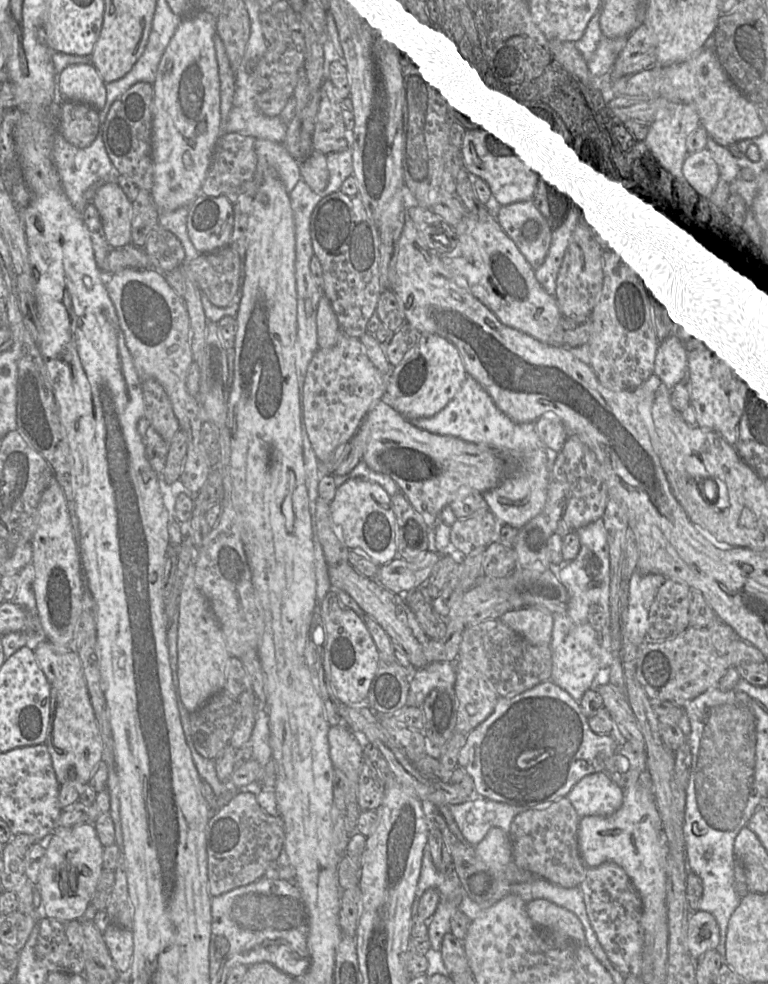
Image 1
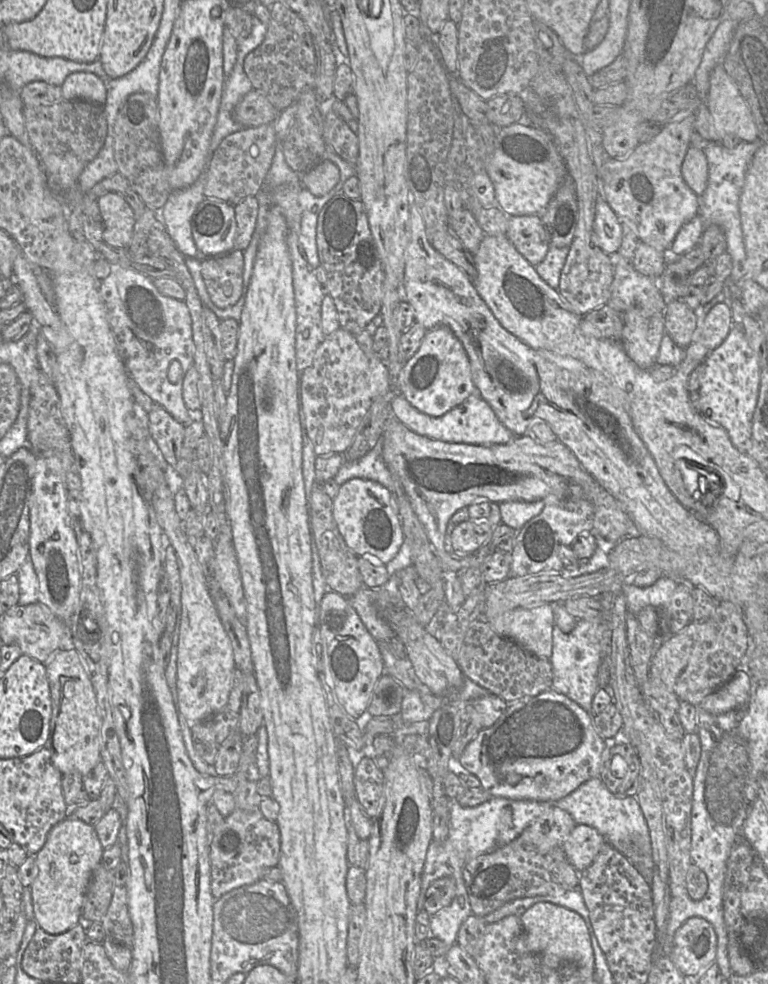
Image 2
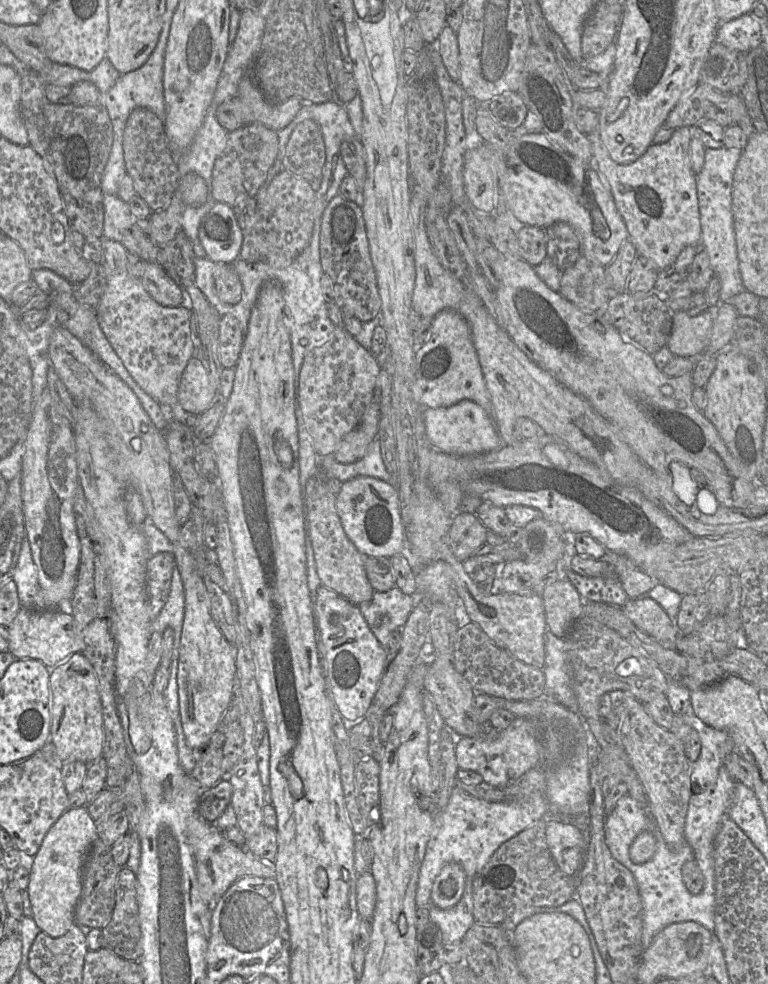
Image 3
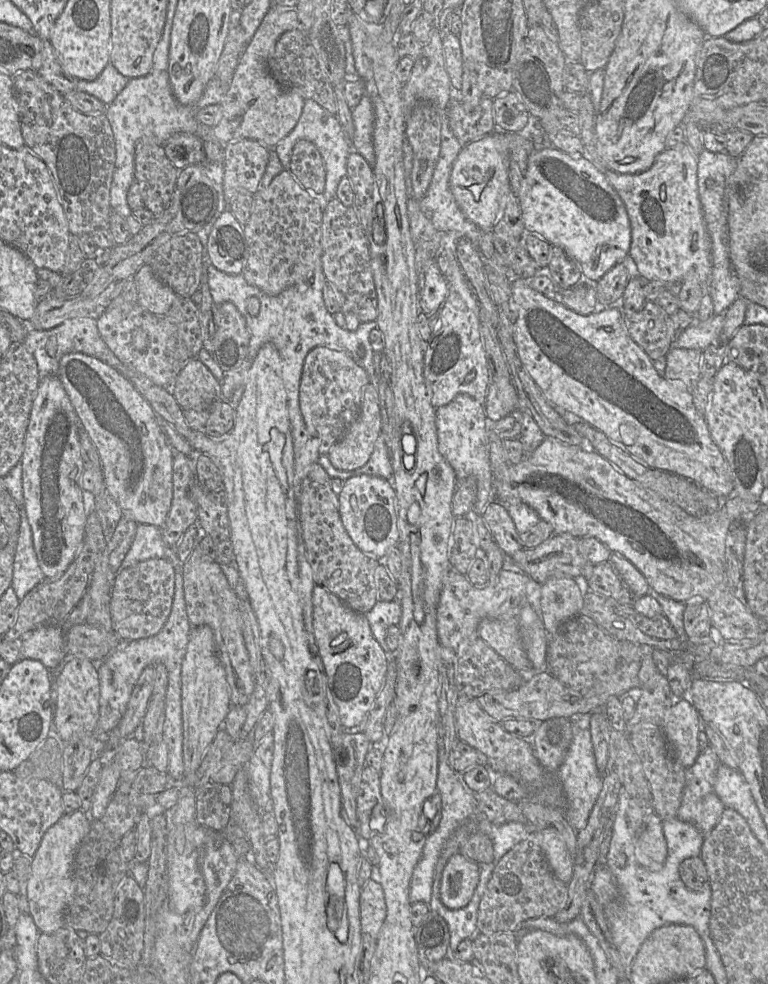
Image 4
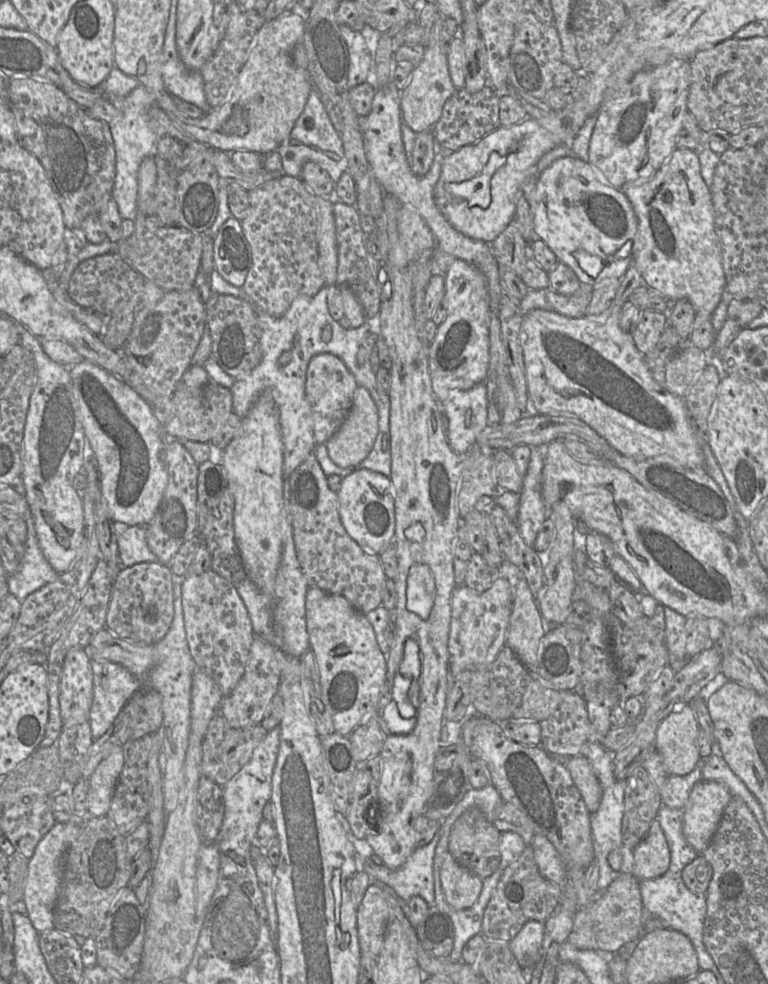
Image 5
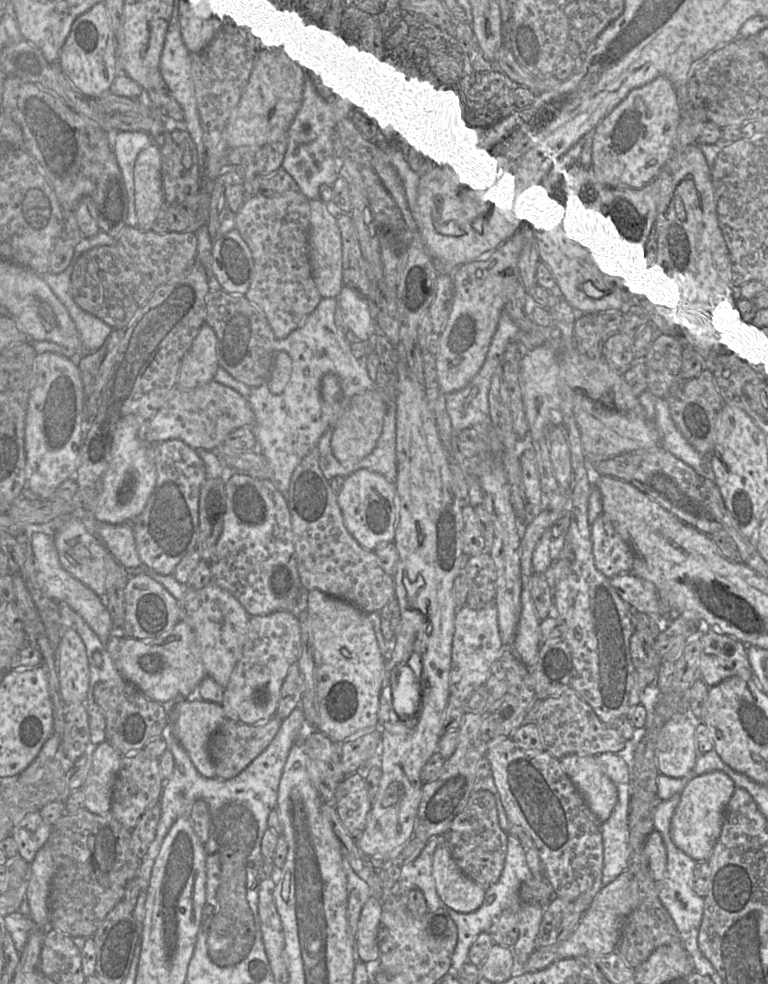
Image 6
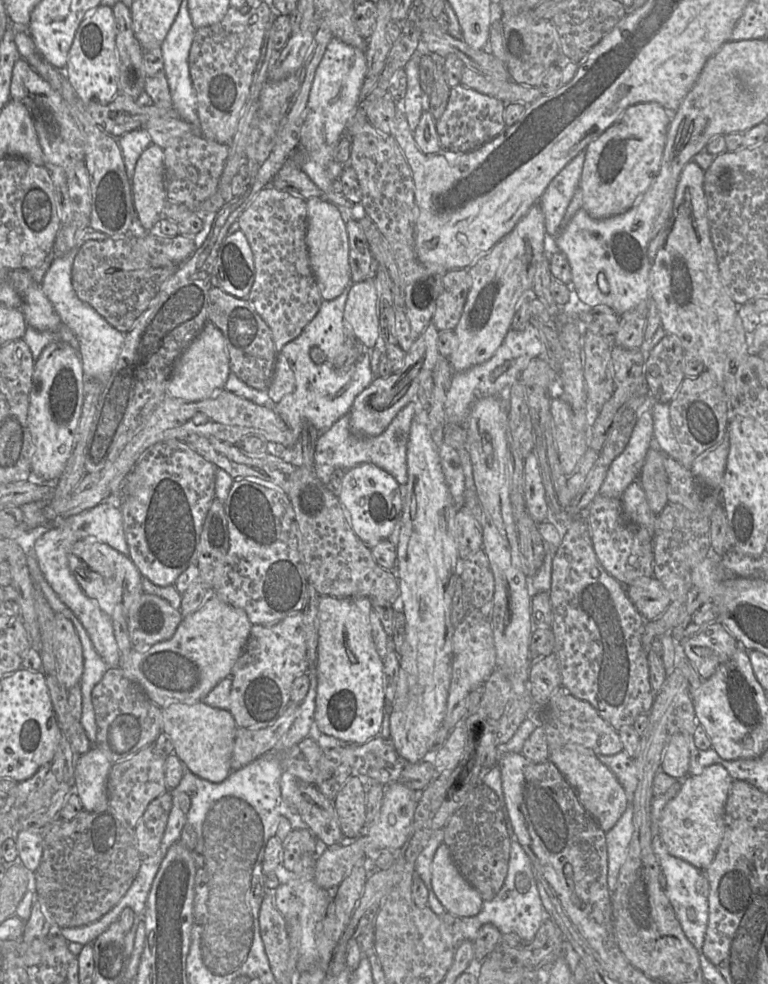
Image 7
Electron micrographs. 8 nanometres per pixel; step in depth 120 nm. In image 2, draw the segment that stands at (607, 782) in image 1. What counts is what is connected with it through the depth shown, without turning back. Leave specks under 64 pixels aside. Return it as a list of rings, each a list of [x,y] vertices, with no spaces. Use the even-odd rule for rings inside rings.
[[[600,777],[583,782],[554,805],[568,812],[576,824],[585,824],[595,828],[606,841],[624,855],[624,850],[637,846],[643,854],[643,863],[639,867],[650,881],[652,868],[652,845],[647,823],[635,796],[618,797],[612,794]]]

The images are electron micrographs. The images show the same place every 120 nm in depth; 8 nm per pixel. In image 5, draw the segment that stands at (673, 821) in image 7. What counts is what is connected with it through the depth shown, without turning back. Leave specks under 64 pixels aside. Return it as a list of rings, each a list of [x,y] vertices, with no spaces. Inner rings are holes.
[[[698,782],[684,808],[683,834],[701,855],[709,846],[732,795],[719,782]]]

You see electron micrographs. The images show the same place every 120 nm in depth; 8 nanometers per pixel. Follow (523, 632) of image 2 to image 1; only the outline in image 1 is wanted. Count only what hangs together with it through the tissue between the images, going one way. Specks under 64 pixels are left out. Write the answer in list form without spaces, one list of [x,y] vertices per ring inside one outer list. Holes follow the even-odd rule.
[[[525,606],[508,611],[499,619],[531,644],[550,645],[554,615],[549,610]]]

